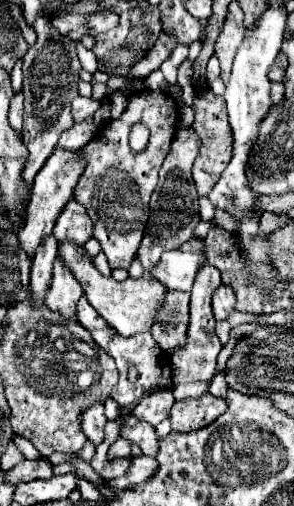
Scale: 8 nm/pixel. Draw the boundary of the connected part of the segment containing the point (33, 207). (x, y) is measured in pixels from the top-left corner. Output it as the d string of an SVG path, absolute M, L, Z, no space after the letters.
M56 148L54 154L42 166L42 170L36 174L32 192L30 192L30 202L26 206L26 218L24 218L22 226L18 228L20 248L28 254L30 260L34 258L34 254L36 254L38 246L44 242L44 238L52 236L52 228L54 228L58 214L62 212L62 206L66 206L66 202L72 198L74 186L78 182L78 174L82 174L82 162L78 162L78 154L66 152L62 148Z

